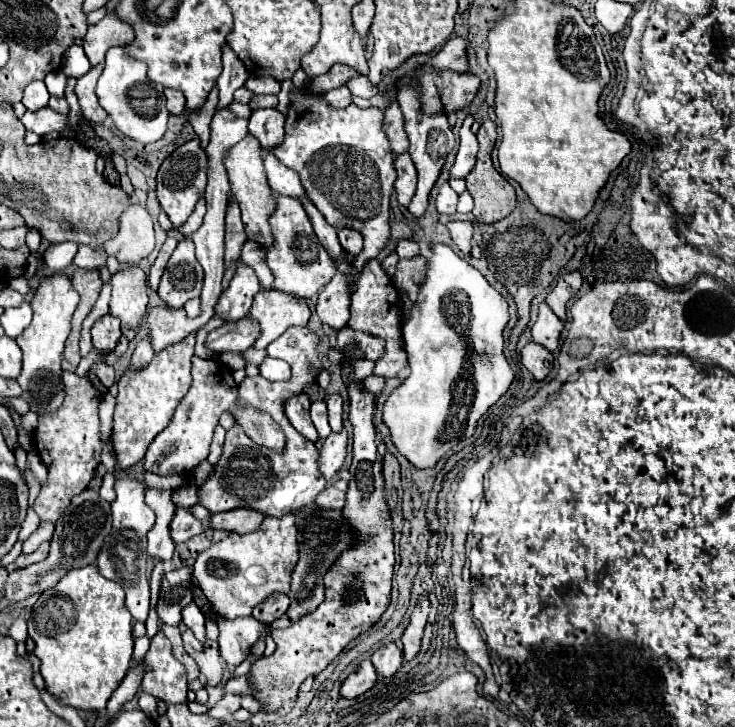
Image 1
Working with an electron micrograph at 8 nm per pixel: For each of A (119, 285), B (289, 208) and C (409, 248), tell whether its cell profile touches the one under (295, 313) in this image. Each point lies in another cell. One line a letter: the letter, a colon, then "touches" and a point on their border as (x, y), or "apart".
A: apart
B: touches (289, 293)
C: apart

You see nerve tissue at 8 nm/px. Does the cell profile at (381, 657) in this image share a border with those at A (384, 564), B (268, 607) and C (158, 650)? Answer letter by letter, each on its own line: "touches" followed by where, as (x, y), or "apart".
A: apart
B: apart
C: apart

